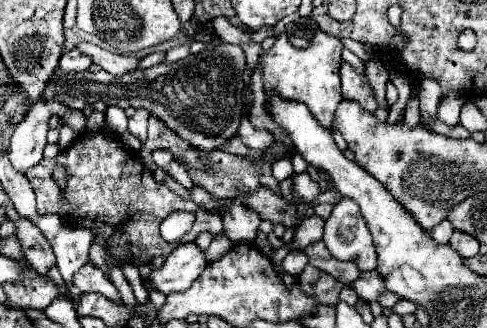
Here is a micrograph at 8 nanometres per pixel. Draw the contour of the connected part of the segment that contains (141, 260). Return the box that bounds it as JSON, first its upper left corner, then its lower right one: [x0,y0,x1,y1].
[26,130,222,274]

